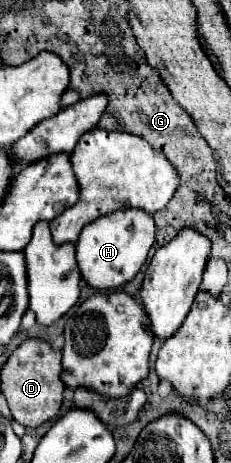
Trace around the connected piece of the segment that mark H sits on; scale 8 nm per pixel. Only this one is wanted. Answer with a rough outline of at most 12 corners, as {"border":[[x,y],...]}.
{"border":[[120,209],[84,227],[88,285],[134,279],[154,243],[152,215]]}

